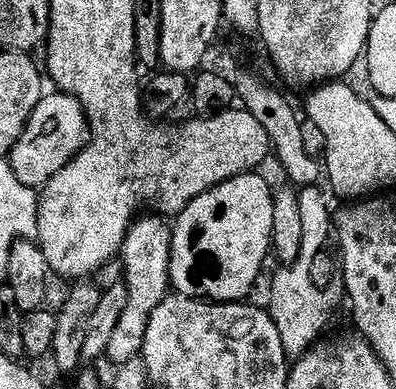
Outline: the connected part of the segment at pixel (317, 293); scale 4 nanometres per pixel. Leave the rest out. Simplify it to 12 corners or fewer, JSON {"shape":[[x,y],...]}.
{"shape":[[321,187],[298,195],[303,241],[270,286],[270,317],[287,357],[301,359],[345,301],[336,275],[315,286],[334,216]]}

